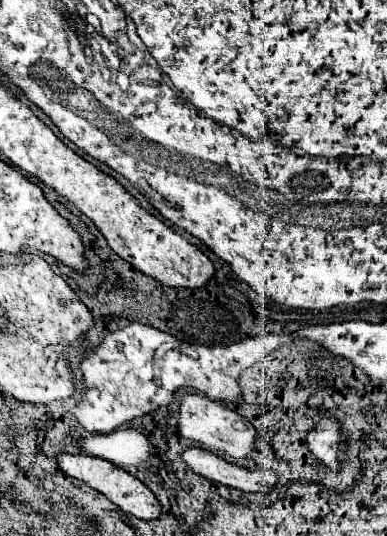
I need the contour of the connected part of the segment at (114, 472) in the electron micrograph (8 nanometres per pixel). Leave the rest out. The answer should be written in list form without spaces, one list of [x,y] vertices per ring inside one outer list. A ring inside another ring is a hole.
[[[59,454],[57,464],[67,476],[73,476],[73,478],[85,482],[87,486],[91,486],[93,490],[105,494],[113,504],[117,504],[127,514],[133,514],[133,516],[137,516],[141,520],[153,520],[161,512],[159,500],[153,496],[153,492],[139,478],[125,472],[123,468],[117,468],[115,464],[111,464],[111,462],[103,460],[103,458],[85,456],[85,454]]]

